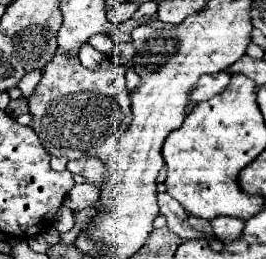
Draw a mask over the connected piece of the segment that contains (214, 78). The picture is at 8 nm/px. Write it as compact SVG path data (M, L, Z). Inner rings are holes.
M217 73L217 75L203 75L195 87L191 89L189 93L189 99L199 103L199 101L205 101L205 99L211 99L215 97L217 93L221 93L221 89L225 89L225 85L231 81L231 75L227 73Z

